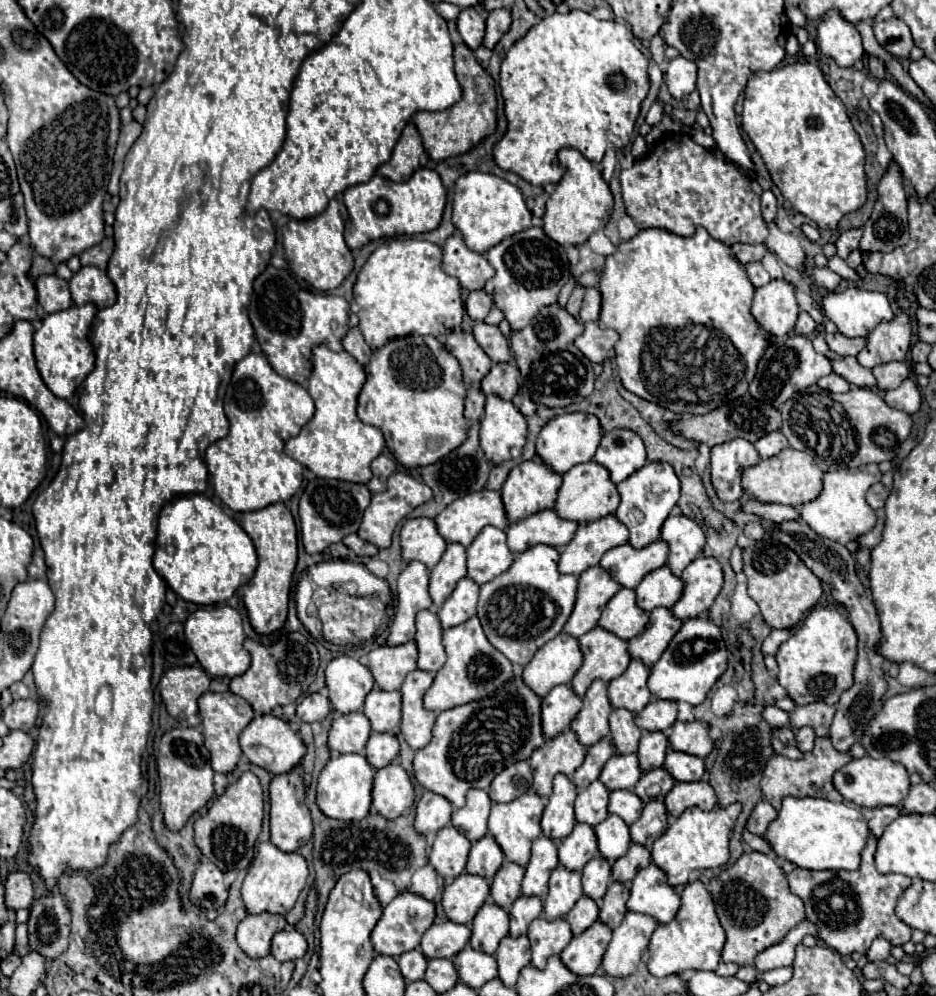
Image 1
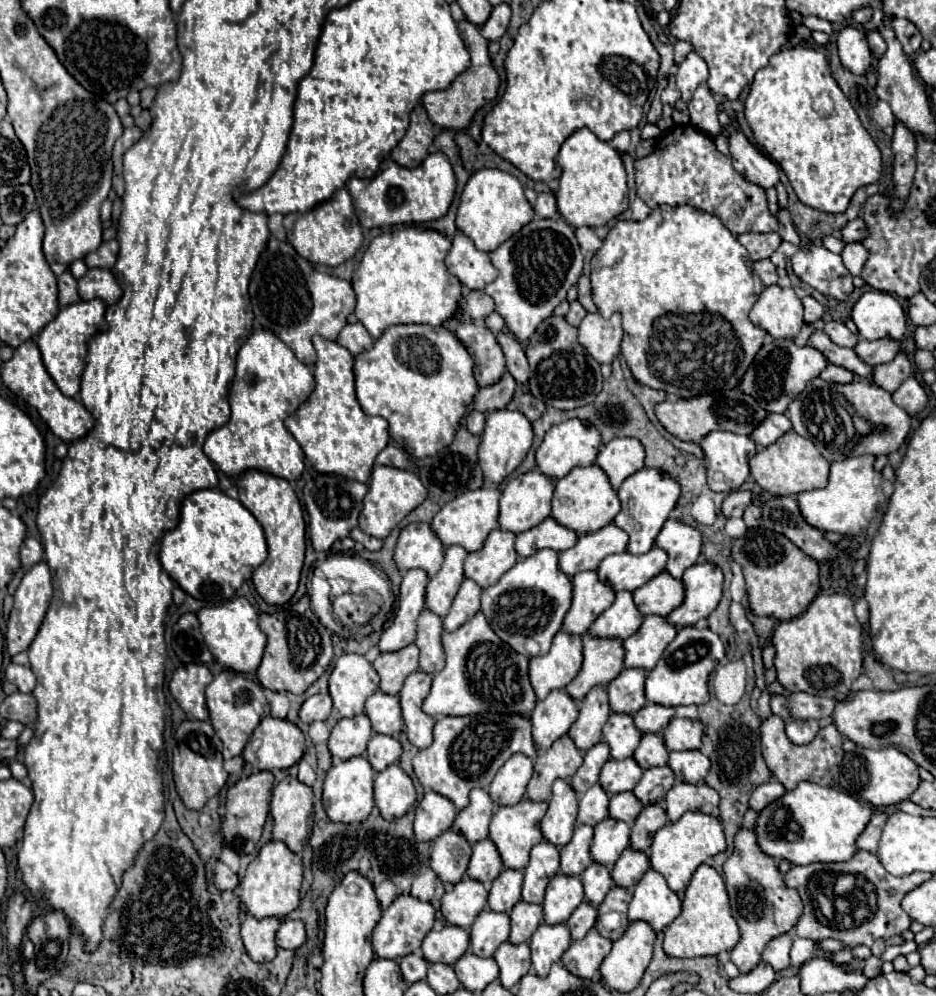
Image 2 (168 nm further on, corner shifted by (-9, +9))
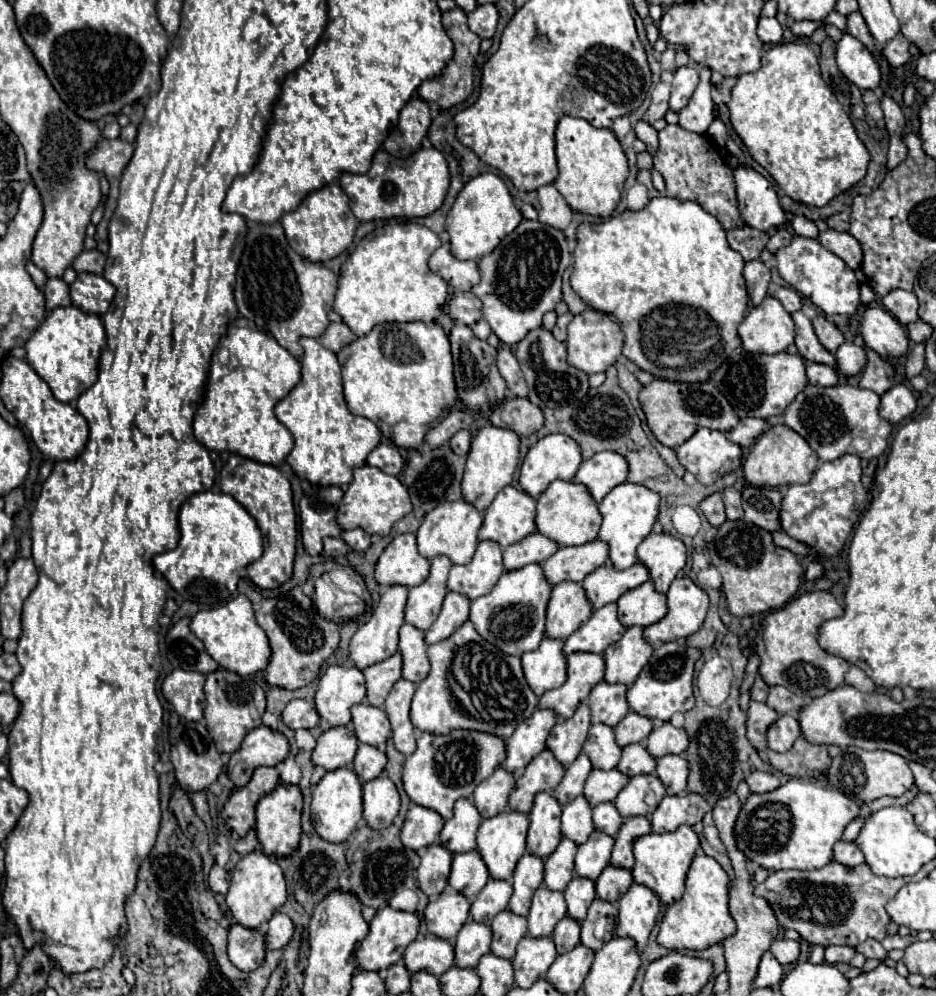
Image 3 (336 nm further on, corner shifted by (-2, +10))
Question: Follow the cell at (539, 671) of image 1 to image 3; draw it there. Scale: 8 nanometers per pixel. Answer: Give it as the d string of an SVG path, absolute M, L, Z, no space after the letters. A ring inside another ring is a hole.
M544 638L538 650L526 652L522 656L526 682L538 696L552 688L560 688L566 680L566 656L562 646L562 640Z

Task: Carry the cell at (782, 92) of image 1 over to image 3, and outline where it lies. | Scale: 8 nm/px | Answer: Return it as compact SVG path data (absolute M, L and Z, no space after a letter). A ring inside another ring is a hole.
M790 42L790 44L776 44L764 50L760 70L752 74L742 74L738 78L730 94L728 110L732 128L742 138L750 156L772 174L780 190L792 200L820 208L840 192L860 182L866 174L870 154L856 136L856 130L848 114L844 112L842 104L824 84L818 68L818 58L808 44Z

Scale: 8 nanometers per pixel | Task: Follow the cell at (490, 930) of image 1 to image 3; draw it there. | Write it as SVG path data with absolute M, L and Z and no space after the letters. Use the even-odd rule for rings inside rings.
M466 922L454 942L454 962L458 968L474 968L478 960L490 952L492 932L486 924Z

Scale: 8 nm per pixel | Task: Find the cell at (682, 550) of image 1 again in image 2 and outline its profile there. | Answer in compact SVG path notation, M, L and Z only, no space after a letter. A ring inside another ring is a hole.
M667 519L661 533L655 539L655 545L665 549L669 555L667 573L681 579L683 571L697 563L703 547L703 535L693 525L687 525L679 519Z

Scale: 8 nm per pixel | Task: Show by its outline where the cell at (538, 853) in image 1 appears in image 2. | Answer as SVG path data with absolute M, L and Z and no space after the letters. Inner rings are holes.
M543 839L531 849L531 861L523 871L523 901L541 903L547 881L551 881L555 873L559 873L559 849Z

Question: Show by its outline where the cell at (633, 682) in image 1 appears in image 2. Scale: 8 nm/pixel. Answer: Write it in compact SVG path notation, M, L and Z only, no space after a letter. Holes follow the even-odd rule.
M623 669L617 679L607 685L609 705L615 713L629 713L633 715L639 711L647 699L643 697L643 681L647 677L645 669Z

